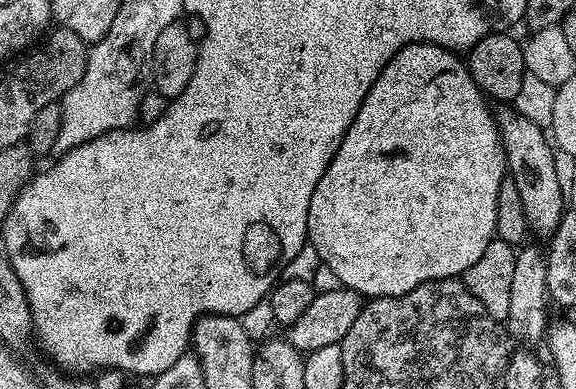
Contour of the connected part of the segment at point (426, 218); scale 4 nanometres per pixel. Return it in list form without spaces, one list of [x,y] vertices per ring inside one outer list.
[[[413,43],[397,51],[392,61],[384,65],[380,77],[376,77],[372,89],[368,89],[368,97],[364,97],[364,105],[360,105],[356,121],[352,121],[348,133],[344,133],[344,141],[340,141],[340,149],[336,149],[332,165],[328,165],[324,177],[316,181],[316,189],[312,189],[312,201],[308,205],[306,238],[309,246],[316,249],[316,253],[322,258],[322,265],[336,273],[343,287],[355,290],[363,297],[392,297],[408,293],[428,281],[465,276],[466,270],[476,265],[480,253],[484,253],[491,239],[495,238],[496,193],[500,193],[500,185],[508,175],[498,120],[495,112],[490,112],[489,105],[491,106],[487,96],[483,95],[470,76],[465,62],[448,47],[438,47],[434,43]]]

